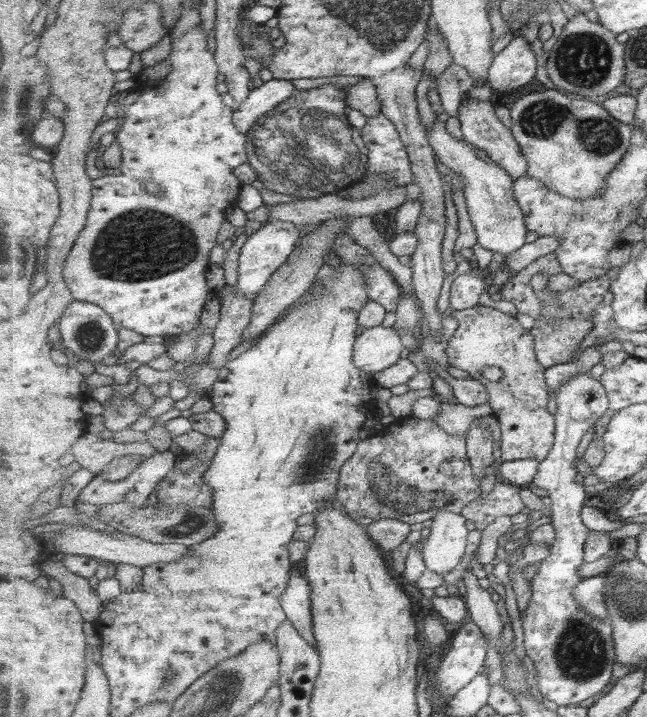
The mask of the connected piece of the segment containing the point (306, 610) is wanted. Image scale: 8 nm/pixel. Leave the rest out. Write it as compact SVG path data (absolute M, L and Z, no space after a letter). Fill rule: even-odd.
M296 566L292 568L292 577L288 589L281 597L281 604L288 614L288 620L309 643L317 647L315 639L315 625L311 610L312 586L305 574L301 574Z

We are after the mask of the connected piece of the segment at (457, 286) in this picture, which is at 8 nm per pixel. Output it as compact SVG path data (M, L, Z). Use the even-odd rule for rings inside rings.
M471 269L454 279L450 290L449 306L453 309L465 310L479 304L481 294L492 290L487 287L487 282L479 274L481 274L480 269Z

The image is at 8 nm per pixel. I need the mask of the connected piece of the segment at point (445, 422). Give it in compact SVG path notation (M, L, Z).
M443 403L438 416L432 421L448 434L465 438L474 420L484 416L493 416L493 408L488 403L477 407Z

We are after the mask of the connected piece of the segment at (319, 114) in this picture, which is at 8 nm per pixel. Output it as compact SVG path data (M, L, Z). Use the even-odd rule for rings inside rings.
M325 84L325 86L313 88L313 90L298 90L289 100L281 102L279 106L275 106L265 117L257 121L255 128L252 128L251 132L247 132L247 138L249 138L247 140L247 163L255 170L257 178L265 183L266 188L283 194L299 195L302 199L320 198L326 194L340 194L349 191L351 187L361 183L366 178L366 174L369 173L369 149L366 148L366 142L362 140L361 129L355 129L353 123L349 122L348 98L349 94L339 84L337 86L335 84Z

